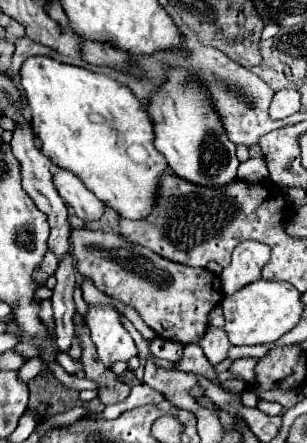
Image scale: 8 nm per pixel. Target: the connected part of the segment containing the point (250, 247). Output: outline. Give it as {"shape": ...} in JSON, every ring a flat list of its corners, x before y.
{"shape":[[245,240,239,242,233,250,231,264,221,272,223,292,233,294,243,286,261,278,261,270,271,258,271,248,263,242]]}

